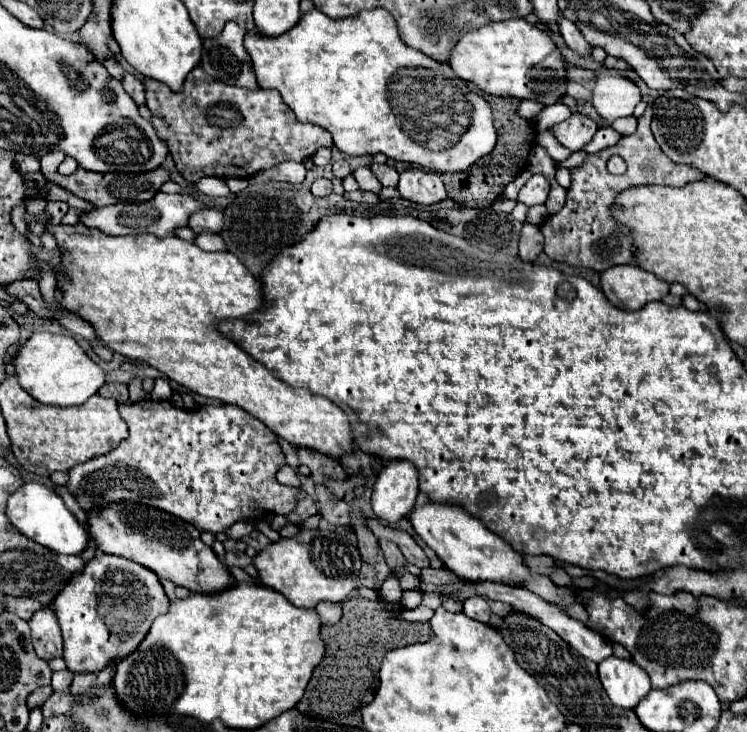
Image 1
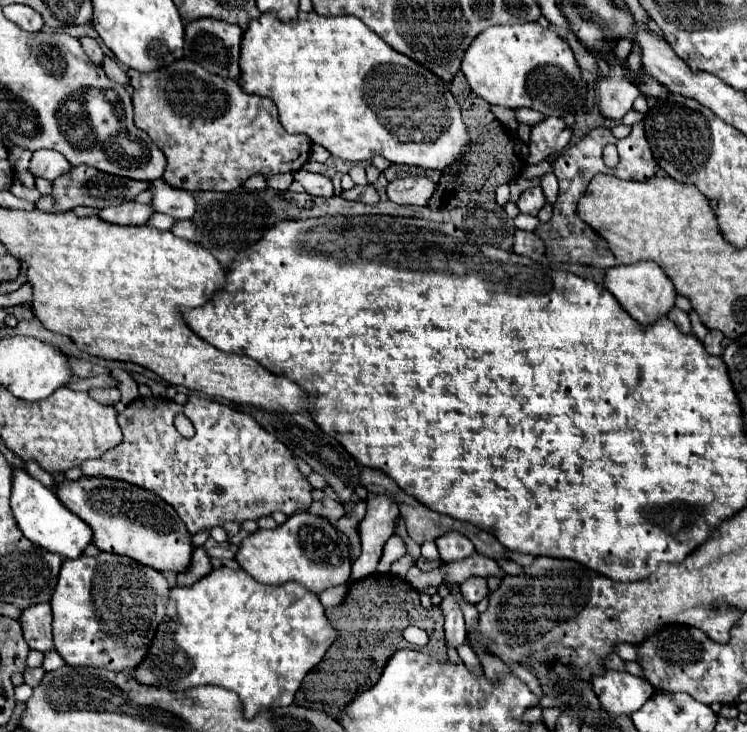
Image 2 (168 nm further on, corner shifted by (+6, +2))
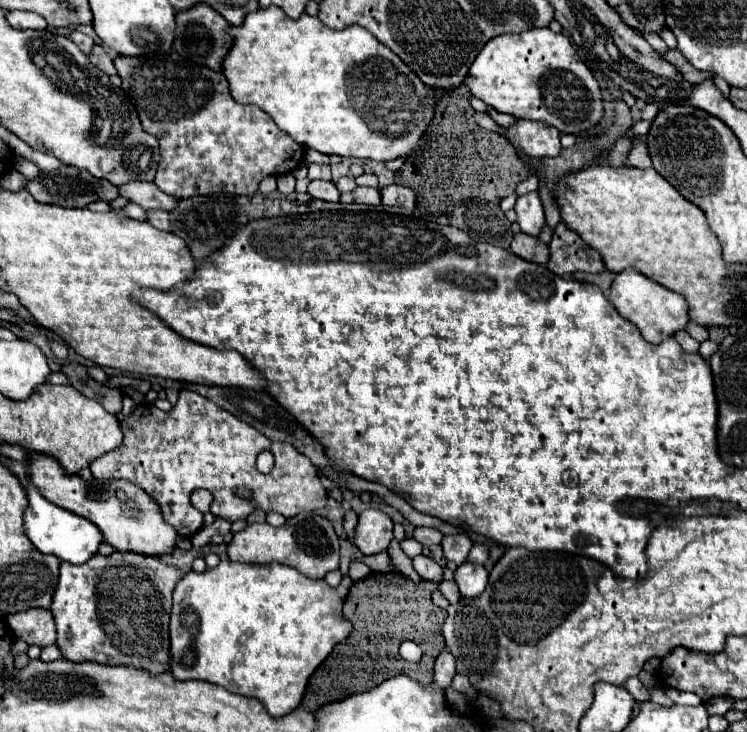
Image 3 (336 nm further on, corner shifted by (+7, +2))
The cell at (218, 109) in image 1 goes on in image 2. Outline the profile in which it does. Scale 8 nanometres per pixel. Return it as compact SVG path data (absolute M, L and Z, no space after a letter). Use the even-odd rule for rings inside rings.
M179 59L159 71L139 73L127 71L133 87L135 125L143 129L163 151L167 169L163 179L185 191L235 191L251 175L275 175L299 171L309 161L311 139L307 135L291 135L283 129L277 117L277 107L271 99L247 95L233 79L223 79L199 67L189 59Z

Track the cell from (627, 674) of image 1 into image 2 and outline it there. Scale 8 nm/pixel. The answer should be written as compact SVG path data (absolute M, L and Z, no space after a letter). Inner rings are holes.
M617 671L593 677L593 691L609 715L631 715L655 693L645 679Z

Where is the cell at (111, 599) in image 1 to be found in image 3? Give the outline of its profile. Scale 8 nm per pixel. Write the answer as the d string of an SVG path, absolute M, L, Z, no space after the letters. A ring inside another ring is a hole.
M114 551L108 557L96 553L92 559L88 559L82 565L62 563L60 565L60 579L58 579L58 587L56 587L50 611L54 615L56 631L58 631L56 645L62 651L64 659L76 661L76 663L80 663L80 661L96 661L96 663L102 663L102 665L128 665L128 667L146 669L150 673L162 673L162 671L166 671L166 667L170 667L170 663L168 663L168 649L170 649L168 619L170 619L170 609L172 609L172 589L178 583L178 579L182 579L182 573L174 565L166 565L160 557L146 557L146 555L138 555L138 553L118 553L118 551Z

